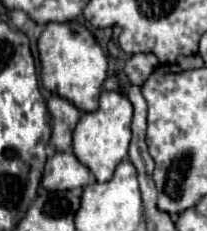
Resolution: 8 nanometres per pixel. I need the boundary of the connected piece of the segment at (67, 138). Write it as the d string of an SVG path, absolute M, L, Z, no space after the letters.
M53 95L47 101L51 119L53 119L53 135L51 135L51 147L55 151L71 151L73 147L73 131L79 123L81 111L67 99Z

